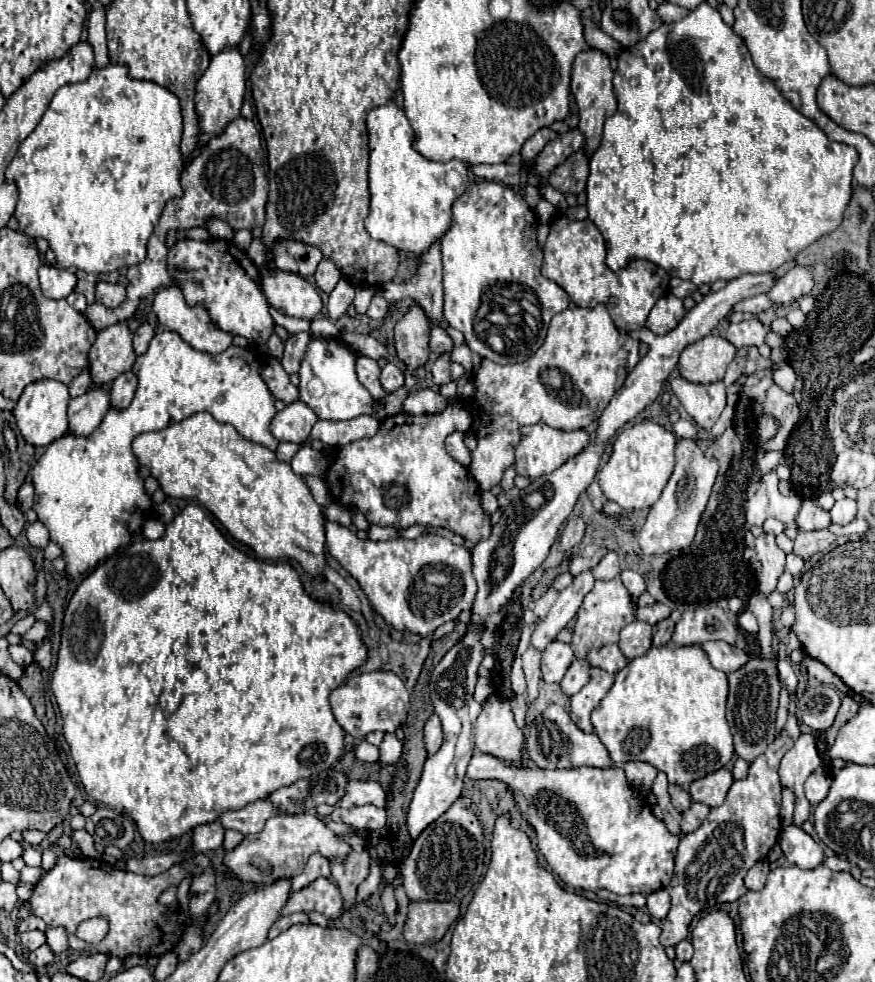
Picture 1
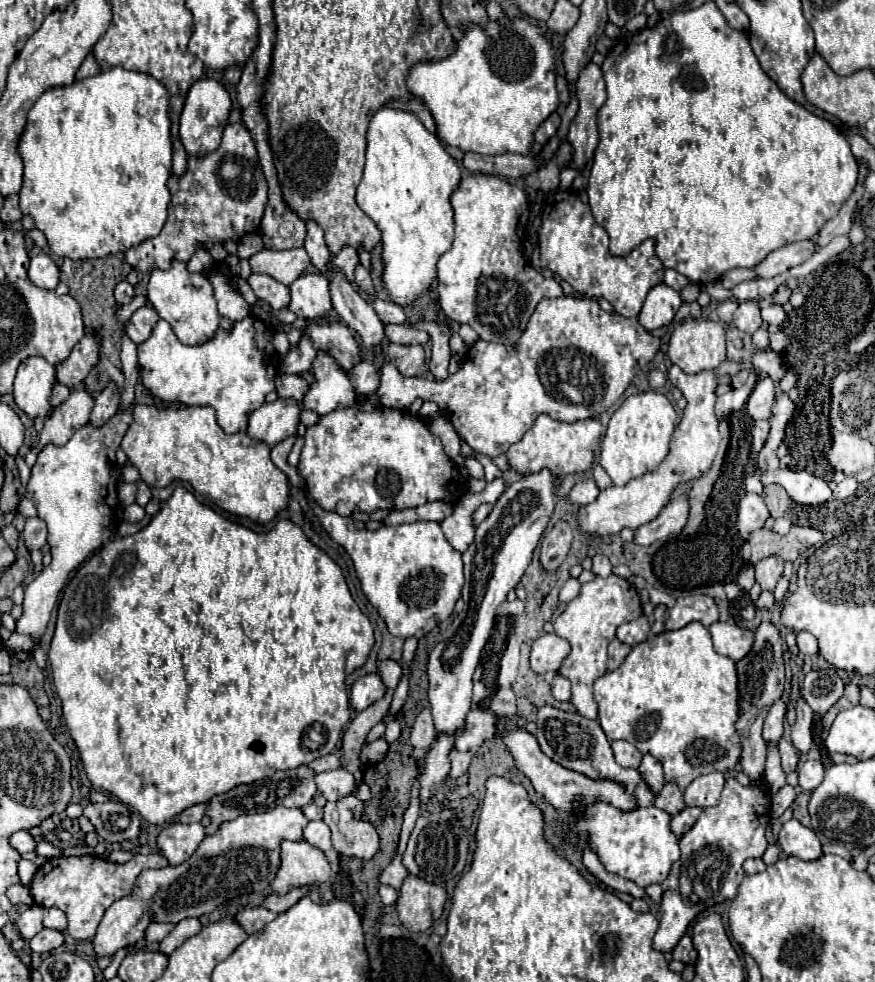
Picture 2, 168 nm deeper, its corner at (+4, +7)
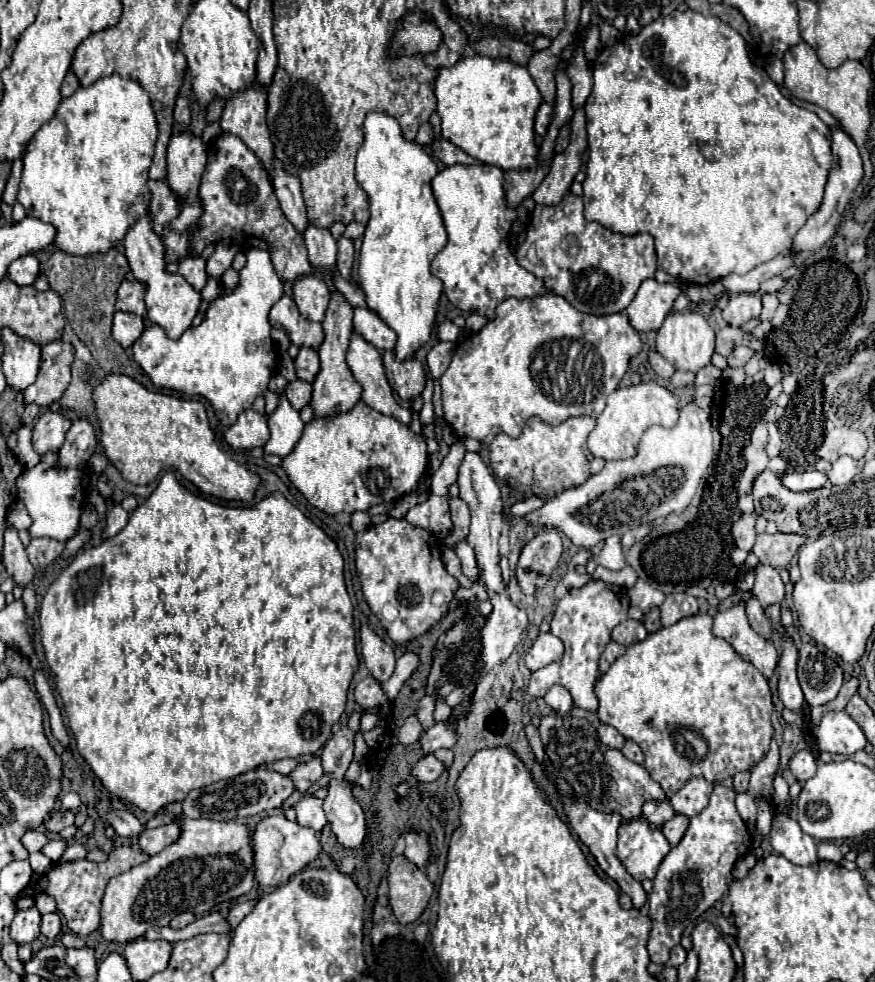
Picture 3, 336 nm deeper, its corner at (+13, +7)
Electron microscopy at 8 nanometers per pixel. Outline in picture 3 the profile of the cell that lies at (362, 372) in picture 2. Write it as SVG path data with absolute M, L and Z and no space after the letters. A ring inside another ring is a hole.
M334 292L326 310L326 318L322 322L324 326L324 342L318 350L320 354L320 372L316 374L314 382L312 382L312 406L314 406L314 414L316 416L336 416L340 412L348 412L352 410L352 406L356 406L356 402L360 402L362 398L362 390L360 384L356 382L356 378L352 376L352 372L348 370L348 364L344 362L344 352L346 346L350 342L350 334L352 334L352 312L354 308L344 300L344 296L340 292Z

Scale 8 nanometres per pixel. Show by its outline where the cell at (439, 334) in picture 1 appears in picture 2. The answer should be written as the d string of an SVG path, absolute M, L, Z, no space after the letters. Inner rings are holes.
M385 324L385 336L389 342L413 346L413 344L425 344L429 340L429 334L419 328L405 328L397 324Z

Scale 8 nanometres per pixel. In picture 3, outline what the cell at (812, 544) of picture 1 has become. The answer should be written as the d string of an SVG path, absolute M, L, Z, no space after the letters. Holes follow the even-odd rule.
M764 532L764 534L758 534L752 552L758 556L758 560L762 564L782 568L792 562L794 554L798 552L798 548L804 542L806 542L806 536L802 536L802 534L784 534L784 532L768 534L768 532Z

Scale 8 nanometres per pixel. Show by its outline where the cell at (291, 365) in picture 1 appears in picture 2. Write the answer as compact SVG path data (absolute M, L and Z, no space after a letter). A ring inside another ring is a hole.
M301 338L299 346L291 348L287 356L281 358L281 370L285 374L303 374L313 368L313 360L317 356L317 350L313 350L313 344L309 338Z

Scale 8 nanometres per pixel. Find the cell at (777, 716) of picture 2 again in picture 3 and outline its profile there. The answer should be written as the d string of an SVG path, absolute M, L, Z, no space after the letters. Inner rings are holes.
M772 738L768 754L752 768L748 792L750 792L754 798L758 798L760 794L766 794L766 796L772 794L772 778L774 778L774 774L776 774L776 770L778 770L778 762L780 762L778 744L776 744L776 740Z

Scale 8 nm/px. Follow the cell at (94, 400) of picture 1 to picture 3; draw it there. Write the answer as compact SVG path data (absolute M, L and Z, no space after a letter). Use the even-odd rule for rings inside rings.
M46 410L40 414L32 430L32 444L36 452L46 454L50 450L58 450L64 444L64 436L70 426L72 420L68 420L60 410Z

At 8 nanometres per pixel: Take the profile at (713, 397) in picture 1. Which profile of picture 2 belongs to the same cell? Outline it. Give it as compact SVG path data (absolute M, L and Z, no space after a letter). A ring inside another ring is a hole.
M763 352L747 362L737 363L725 360L717 370L699 372L699 374L685 374L679 366L673 364L669 368L669 380L673 382L673 386L677 386L683 392L683 396L687 398L687 406L685 406L685 412L683 412L679 426L675 428L675 432L671 436L667 458L659 464L659 468L655 472L643 474L641 478L627 482L625 486L609 486L599 492L595 502L581 506L579 514L577 514L579 530L585 534L597 534L597 536L619 534L623 528L637 530L639 526L643 526L659 516L659 512L665 508L665 504L671 500L671 494L677 488L691 484L693 480L699 480L701 476L705 476L713 464L713 458L717 454L721 440L721 434L717 430L719 420L715 416L717 376L734 376L738 372L752 367L769 374L775 382L779 382L789 372L777 352Z

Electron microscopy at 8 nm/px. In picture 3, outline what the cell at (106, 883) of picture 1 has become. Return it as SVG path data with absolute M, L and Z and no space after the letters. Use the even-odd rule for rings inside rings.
M118 846L110 852L106 862L90 862L90 860L76 860L76 862L54 862L50 870L38 880L40 892L48 894L56 900L58 912L64 916L66 926L70 932L86 938L90 932L100 928L100 904L104 896L104 888L110 882L110 878L146 862L150 856L144 854L138 848L132 846Z

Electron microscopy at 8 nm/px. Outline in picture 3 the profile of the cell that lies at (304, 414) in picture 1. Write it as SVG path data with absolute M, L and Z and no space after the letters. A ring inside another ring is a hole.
M252 408L240 412L236 424L232 424L224 434L224 440L236 450L262 448L268 442L268 438L270 438L270 428L266 414L258 414Z

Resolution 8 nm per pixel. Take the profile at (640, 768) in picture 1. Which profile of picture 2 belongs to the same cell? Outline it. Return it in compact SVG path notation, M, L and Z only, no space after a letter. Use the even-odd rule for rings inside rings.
M613 740L611 748L613 748L613 754L615 754L619 766L625 766L625 768L637 768L639 766L641 752L631 742L627 742L627 740Z

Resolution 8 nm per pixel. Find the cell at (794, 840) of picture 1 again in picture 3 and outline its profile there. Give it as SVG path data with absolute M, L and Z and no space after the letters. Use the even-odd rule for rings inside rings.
M776 814L770 830L772 848L798 866L808 866L818 862L816 842L812 836L802 832L800 824L788 814Z

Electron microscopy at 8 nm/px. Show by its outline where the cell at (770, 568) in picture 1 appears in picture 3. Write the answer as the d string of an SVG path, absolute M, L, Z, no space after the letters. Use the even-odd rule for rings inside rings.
M760 564L756 568L756 582L752 594L758 598L762 606L780 604L784 600L784 584L780 580L778 570L768 564Z

